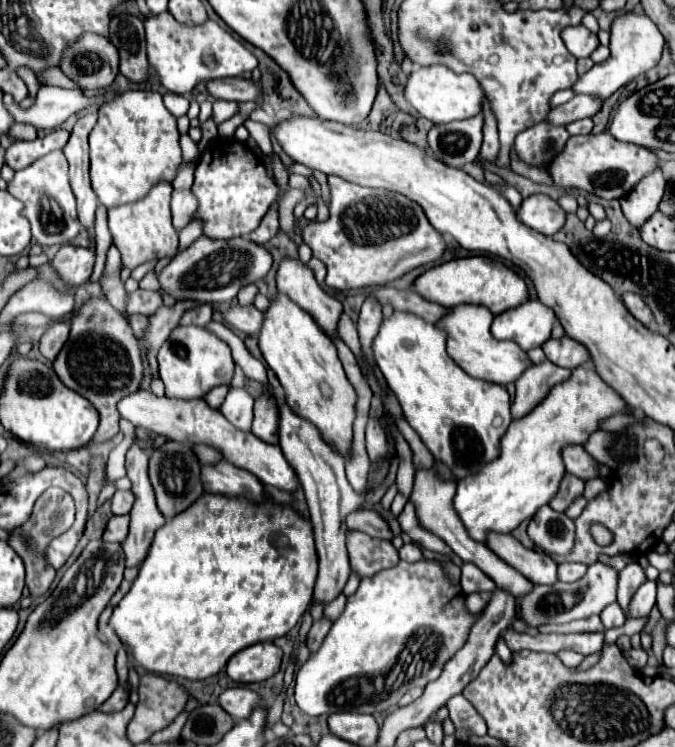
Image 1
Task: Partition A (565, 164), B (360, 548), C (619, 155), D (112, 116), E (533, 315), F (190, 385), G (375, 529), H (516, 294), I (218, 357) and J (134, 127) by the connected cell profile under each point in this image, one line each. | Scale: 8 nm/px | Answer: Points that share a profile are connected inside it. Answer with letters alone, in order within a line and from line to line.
A C
B
D J
E
F I
G
H

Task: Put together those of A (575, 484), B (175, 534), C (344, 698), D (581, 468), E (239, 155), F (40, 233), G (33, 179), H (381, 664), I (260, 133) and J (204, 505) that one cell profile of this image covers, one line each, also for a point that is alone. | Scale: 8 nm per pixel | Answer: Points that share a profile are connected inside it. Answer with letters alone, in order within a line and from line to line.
A
B J
C H
D
E
F G
I

